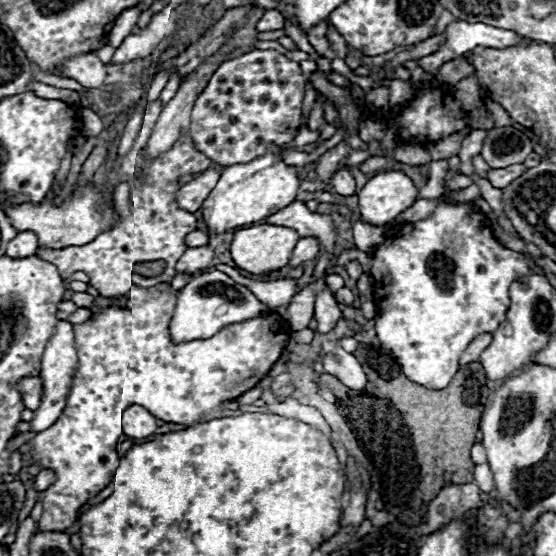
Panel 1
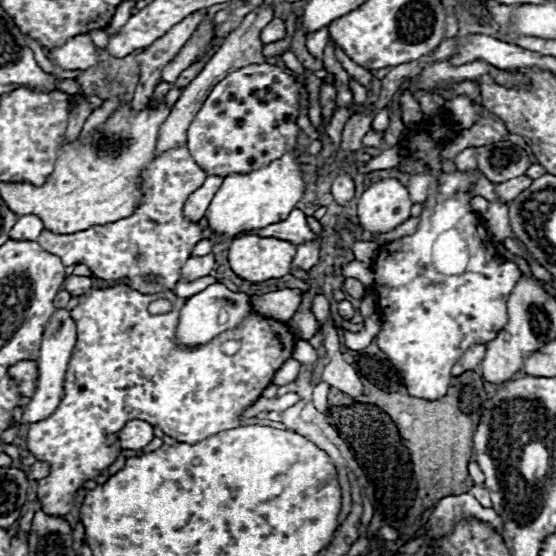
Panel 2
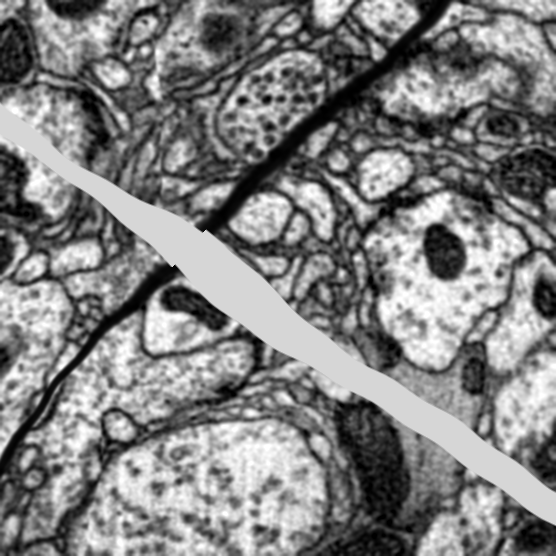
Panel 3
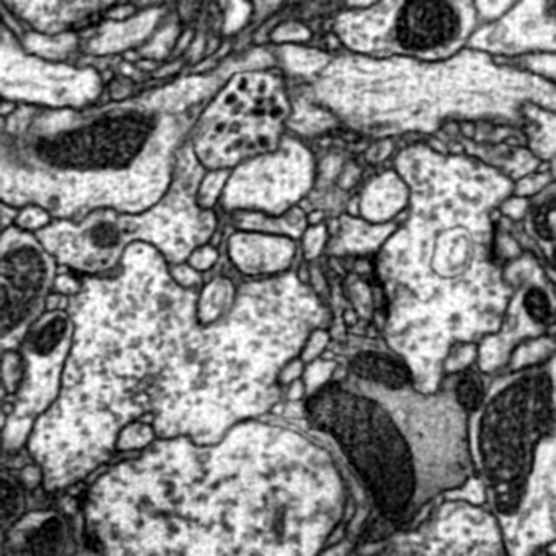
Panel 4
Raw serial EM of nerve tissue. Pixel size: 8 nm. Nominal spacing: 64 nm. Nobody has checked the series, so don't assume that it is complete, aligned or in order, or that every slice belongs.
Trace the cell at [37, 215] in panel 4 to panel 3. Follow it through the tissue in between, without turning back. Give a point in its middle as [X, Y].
[37, 267]

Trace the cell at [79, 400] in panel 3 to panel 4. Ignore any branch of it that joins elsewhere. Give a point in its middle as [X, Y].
[138, 349]

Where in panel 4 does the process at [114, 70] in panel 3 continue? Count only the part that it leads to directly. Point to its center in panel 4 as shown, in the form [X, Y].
[62, 48]

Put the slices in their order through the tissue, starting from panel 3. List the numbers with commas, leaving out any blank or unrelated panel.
3, 1, 2, 4

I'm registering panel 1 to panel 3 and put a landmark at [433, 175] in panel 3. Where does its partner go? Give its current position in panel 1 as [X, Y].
[436, 200]

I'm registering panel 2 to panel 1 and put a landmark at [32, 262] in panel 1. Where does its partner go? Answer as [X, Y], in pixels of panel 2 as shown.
[34, 249]

